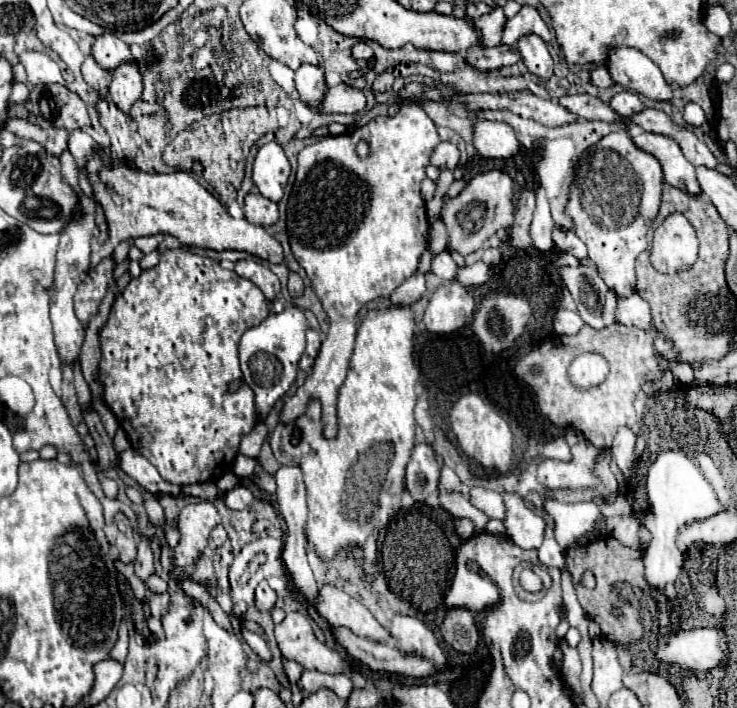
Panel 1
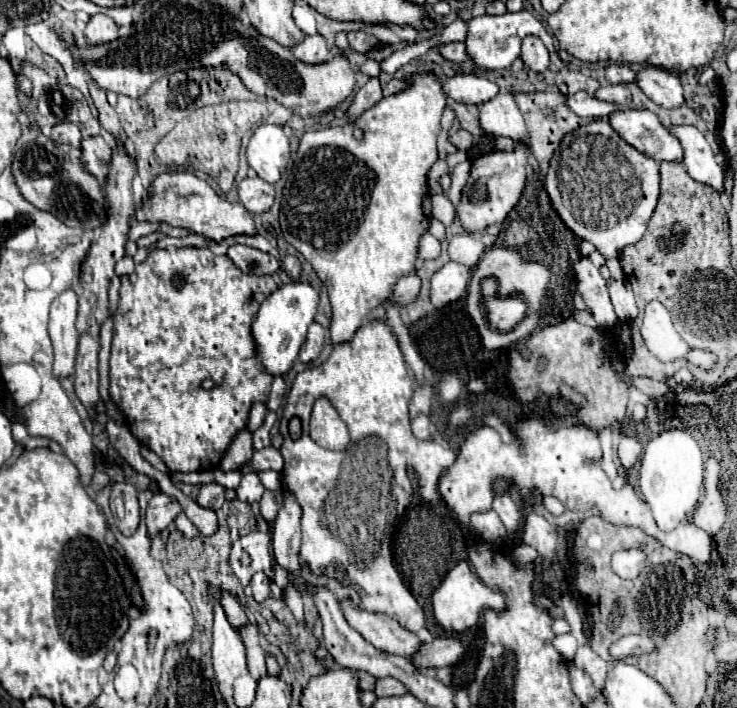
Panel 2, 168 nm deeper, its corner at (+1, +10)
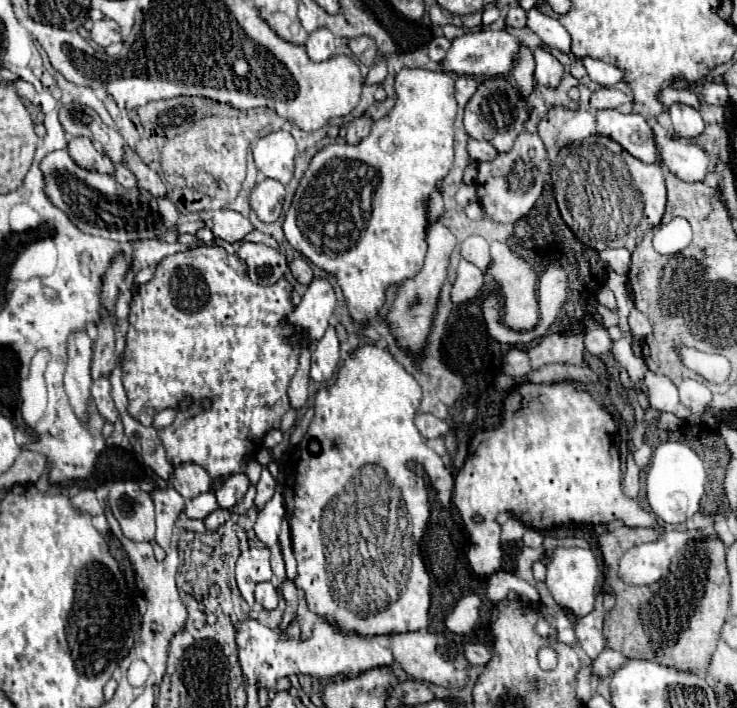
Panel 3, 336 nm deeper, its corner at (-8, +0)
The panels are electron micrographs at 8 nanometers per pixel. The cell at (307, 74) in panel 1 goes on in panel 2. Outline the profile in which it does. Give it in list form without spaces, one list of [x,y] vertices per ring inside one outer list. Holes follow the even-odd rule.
[[[313,35],[313,37],[305,37],[299,45],[295,45],[293,49],[293,57],[297,57],[299,61],[305,61],[307,65],[321,65],[325,61],[331,61],[333,55],[325,45],[325,39],[321,35]]]

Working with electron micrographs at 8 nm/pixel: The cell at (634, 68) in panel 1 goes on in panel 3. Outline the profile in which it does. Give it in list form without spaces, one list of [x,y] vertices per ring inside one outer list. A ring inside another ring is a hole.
[[[674,103],[670,107],[670,119],[672,119],[674,131],[678,137],[696,139],[704,131],[704,121],[702,121],[700,113],[688,105]]]

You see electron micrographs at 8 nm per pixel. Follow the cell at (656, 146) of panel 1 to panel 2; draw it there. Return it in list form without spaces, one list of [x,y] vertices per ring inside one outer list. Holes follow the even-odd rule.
[[[623,109],[611,115],[613,129],[637,151],[653,157],[657,163],[677,161],[681,163],[683,149],[677,137],[659,121],[659,117],[647,109]]]

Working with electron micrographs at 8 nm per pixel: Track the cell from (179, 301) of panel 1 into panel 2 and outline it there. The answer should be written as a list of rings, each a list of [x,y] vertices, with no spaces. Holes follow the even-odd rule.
[[[187,247],[187,249],[153,249],[149,253],[149,257],[139,263],[135,267],[133,275],[123,275],[121,277],[121,289],[119,289],[119,309],[113,315],[115,321],[115,329],[113,329],[113,347],[111,347],[111,359],[109,359],[109,379],[111,379],[111,399],[115,401],[115,405],[121,409],[121,413],[125,415],[127,427],[129,431],[137,437],[139,443],[143,443],[145,447],[149,447],[153,453],[157,453],[163,463],[171,469],[171,471],[181,471],[181,473],[189,473],[189,471],[213,471],[221,465],[221,459],[227,451],[227,447],[231,445],[231,441],[235,439],[235,435],[247,427],[247,419],[249,419],[249,409],[255,401],[265,403],[271,391],[271,381],[273,377],[267,375],[259,363],[259,359],[255,357],[255,343],[251,337],[251,323],[257,315],[259,305],[277,289],[275,281],[271,279],[271,275],[247,275],[241,273],[241,269],[237,269],[233,265],[233,261],[229,257],[217,257],[213,255],[209,249],[195,249],[195,247]],[[205,379],[211,379],[215,385],[213,389],[203,389],[201,383]]]

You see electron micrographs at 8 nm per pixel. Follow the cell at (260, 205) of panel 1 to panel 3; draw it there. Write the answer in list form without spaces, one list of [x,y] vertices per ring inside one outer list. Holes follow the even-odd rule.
[[[264,179],[262,183],[258,183],[252,189],[250,195],[250,207],[254,209],[254,213],[258,215],[260,221],[264,223],[272,223],[280,217],[282,213],[282,203],[284,203],[284,195],[286,189],[282,183],[274,181],[274,179]]]

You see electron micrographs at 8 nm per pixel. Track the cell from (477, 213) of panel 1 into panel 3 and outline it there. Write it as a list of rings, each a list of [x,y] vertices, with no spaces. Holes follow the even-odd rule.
[[[520,133],[514,147],[506,153],[498,153],[494,161],[480,163],[478,175],[474,179],[478,201],[492,221],[498,223],[516,223],[520,217],[528,215],[534,203],[540,199],[544,191],[544,173],[550,171],[550,161],[544,149],[542,139],[536,133]],[[518,161],[518,175],[512,173],[514,163]]]

